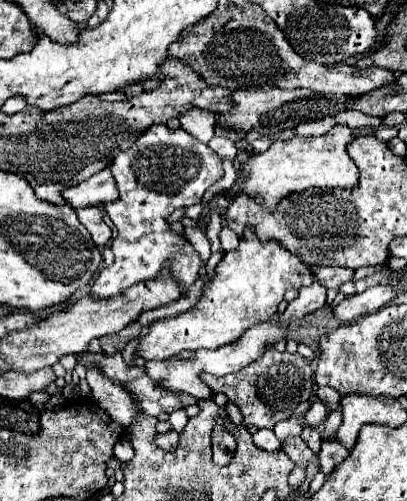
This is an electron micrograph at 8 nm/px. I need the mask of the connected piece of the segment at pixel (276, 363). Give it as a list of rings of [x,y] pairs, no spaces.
[[[275,348],[267,350],[267,354],[263,354],[237,374],[227,374],[221,378],[213,374],[201,374],[201,380],[211,388],[213,394],[225,394],[227,400],[241,410],[241,424],[245,428],[273,428],[279,420],[287,420],[301,402],[309,400],[313,390],[311,362],[301,354],[277,352]]]

